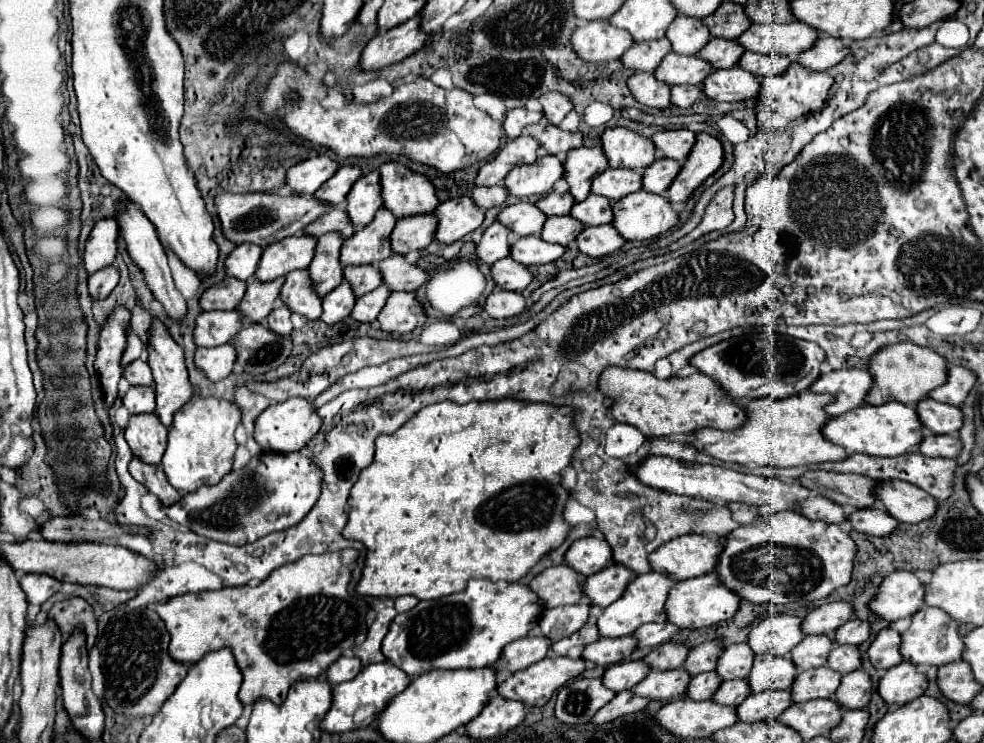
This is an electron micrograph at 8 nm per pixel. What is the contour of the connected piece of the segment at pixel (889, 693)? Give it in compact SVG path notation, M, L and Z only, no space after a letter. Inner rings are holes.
M902 661L896 667L890 667L884 677L878 681L878 695L888 705L906 705L918 699L928 687L926 675L918 673L912 663Z

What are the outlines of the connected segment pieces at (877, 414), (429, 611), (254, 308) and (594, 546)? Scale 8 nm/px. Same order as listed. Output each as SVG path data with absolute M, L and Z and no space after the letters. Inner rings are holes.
M888 401L884 405L862 405L854 411L848 411L840 417L832 417L824 425L824 437L836 445L842 445L846 453L864 453L876 457L898 457L914 451L922 439L924 425L918 419L918 413L912 405L904 405L898 401Z
M470 579L458 595L438 601L420 601L414 609L396 615L382 641L382 653L390 663L418 677L432 669L474 669L494 665L502 649L536 631L544 611L538 595L522 583Z
M284 277L272 283L258 283L258 281L248 283L246 295L238 305L238 311L244 315L242 317L244 323L252 323L252 325L262 323L270 315L270 311L278 307L282 283L284 283Z
M594 535L578 539L568 549L566 563L570 567L574 567L584 577L588 577L592 573L598 573L608 563L612 563L612 559L610 559L610 543L606 543L606 539L594 537Z

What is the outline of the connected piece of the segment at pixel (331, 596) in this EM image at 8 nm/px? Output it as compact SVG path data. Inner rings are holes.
M358 549L304 555L294 563L274 569L270 577L260 581L260 585L256 587L222 587L216 591L184 593L168 599L166 603L154 603L154 611L160 615L172 635L170 657L184 665L190 665L202 659L208 651L230 647L244 675L244 683L240 689L242 703L252 705L260 697L282 703L294 681L320 677L342 655L342 651L350 649L356 643L358 635L366 635L368 603L364 597L348 593L348 585L352 579L350 565L358 559L358 555Z

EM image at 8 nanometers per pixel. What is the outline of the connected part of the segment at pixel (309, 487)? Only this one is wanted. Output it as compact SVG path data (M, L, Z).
M262 453L240 469L228 473L218 485L186 493L172 505L162 505L166 517L190 531L232 545L254 543L256 539L300 523L320 495L322 471L302 453Z

